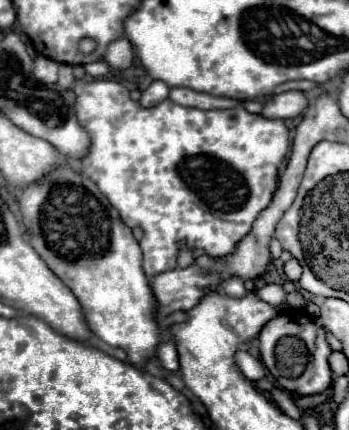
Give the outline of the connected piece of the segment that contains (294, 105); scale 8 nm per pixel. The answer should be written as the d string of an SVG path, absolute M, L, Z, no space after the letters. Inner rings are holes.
M283 92L277 96L271 96L265 102L263 116L265 118L295 118L305 110L305 94L303 92Z

